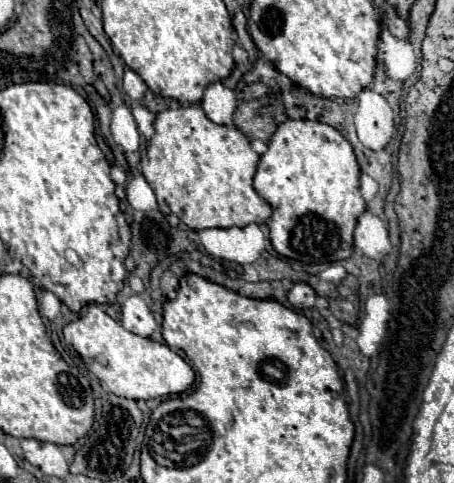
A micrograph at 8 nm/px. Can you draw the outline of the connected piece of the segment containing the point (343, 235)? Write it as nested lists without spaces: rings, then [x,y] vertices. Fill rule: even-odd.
[[[316,120],[282,122],[268,142],[266,154],[260,156],[258,170],[254,174],[254,190],[272,206],[268,226],[272,246],[278,254],[302,264],[338,262],[352,254],[352,232],[358,216],[366,208],[366,202],[360,194],[360,166],[350,142],[330,124]]]

